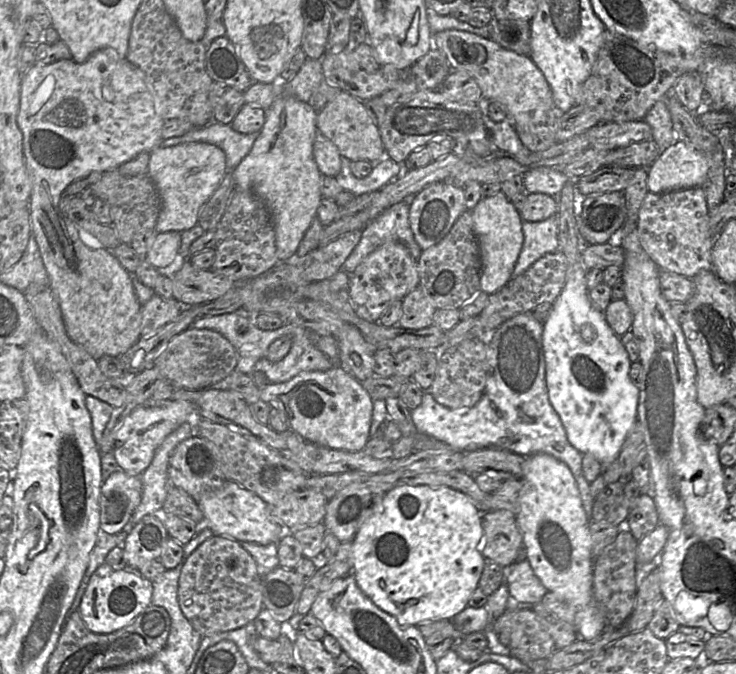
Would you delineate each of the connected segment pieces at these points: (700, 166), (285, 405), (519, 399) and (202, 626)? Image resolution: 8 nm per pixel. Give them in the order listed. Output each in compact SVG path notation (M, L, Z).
M676 142L662 151L648 167L647 187L651 193L702 187L709 171L705 154Z
M334 365L327 371L302 372L283 383L270 383L259 389L260 399L282 410L290 429L304 439L331 449L358 452L369 441L373 399L345 368Z
M532 312L517 314L505 321L490 335L486 387L479 402L472 407L449 409L437 403L429 391L424 391L422 403L411 410L411 417L418 432L461 452L499 448L524 457L537 453L555 457L571 470L591 523L594 497L582 472L583 454L568 441L560 417L549 401L542 334L543 323Z
M213 535L187 559L178 581L182 613L201 636L226 632L253 621L262 609L262 579L253 557L232 538Z

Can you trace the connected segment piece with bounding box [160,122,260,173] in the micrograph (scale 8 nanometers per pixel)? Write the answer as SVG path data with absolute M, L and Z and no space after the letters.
M211 122L207 126L163 140L162 147L204 142L220 147L226 155L226 173L233 172L241 160L250 152L260 132L242 134L232 129L230 124Z

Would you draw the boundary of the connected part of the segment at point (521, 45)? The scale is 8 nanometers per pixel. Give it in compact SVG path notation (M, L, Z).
M492 19L490 40L520 55L530 56L530 21Z

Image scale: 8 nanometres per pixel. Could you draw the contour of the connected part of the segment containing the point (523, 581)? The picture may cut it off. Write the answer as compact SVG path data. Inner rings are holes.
M528 560L503 567L503 582L509 589L507 610L532 609L548 592Z

